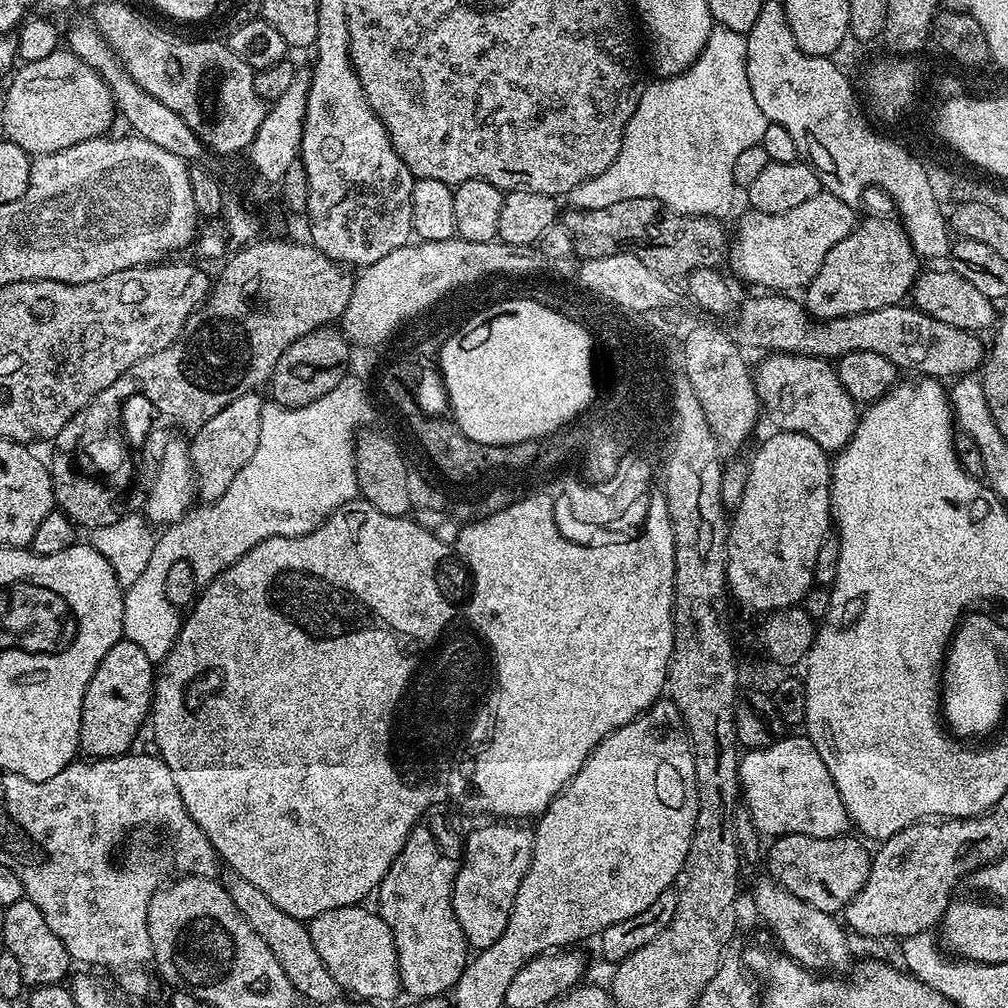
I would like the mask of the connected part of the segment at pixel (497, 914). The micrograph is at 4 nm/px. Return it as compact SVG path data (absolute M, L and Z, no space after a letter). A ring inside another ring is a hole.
M484 822L481 828L467 833L462 844L460 869L454 878L452 905L462 926L469 949L479 950L494 946L510 922L510 910L514 910L514 898L518 898L518 886L526 878L526 870L532 861L531 827L520 822Z

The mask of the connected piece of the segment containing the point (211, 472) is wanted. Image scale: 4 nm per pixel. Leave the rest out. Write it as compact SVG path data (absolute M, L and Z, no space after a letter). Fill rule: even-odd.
M259 391L242 394L242 398L234 398L230 406L218 410L210 422L206 422L191 437L188 453L192 459L192 471L196 473L196 491L199 499L211 502L226 494L226 486L234 482L234 474L250 462L254 450L258 450L258 434L262 431L262 406L265 397Z

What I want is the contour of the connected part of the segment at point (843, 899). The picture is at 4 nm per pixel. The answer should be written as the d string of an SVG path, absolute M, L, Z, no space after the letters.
M806 834L777 836L766 848L767 875L790 890L794 898L802 898L802 902L823 912L840 914L862 890L872 869L872 856L863 843L863 839L852 834L834 838L814 838Z

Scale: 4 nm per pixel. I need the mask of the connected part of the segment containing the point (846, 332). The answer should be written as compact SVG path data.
M756 295L760 296L752 296L749 300L747 297L734 316L734 336L745 349L768 348L764 350L772 354L790 352L797 356L819 356L829 362L851 352L882 354L882 358L894 362L897 369L924 372L920 374L928 378L959 378L975 373L986 356L986 348L980 345L979 335L946 326L946 322L930 318L915 306L904 308L903 303L891 304L862 314L817 322L809 316L808 309L799 299L788 297L791 295Z

